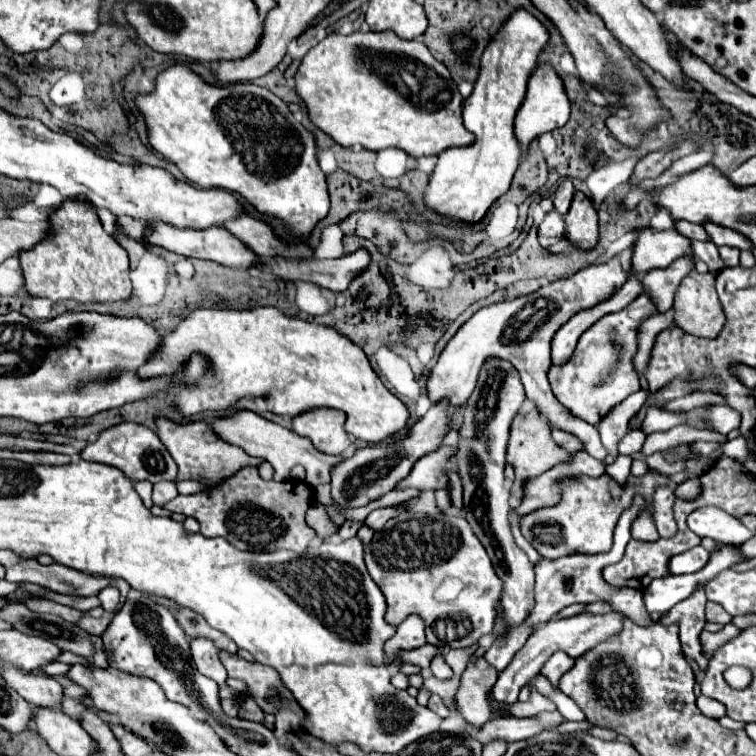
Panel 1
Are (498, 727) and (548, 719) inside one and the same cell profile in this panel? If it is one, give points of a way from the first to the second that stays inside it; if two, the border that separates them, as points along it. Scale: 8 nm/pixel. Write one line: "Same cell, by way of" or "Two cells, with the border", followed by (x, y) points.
Same cell, by way of (523, 731)

